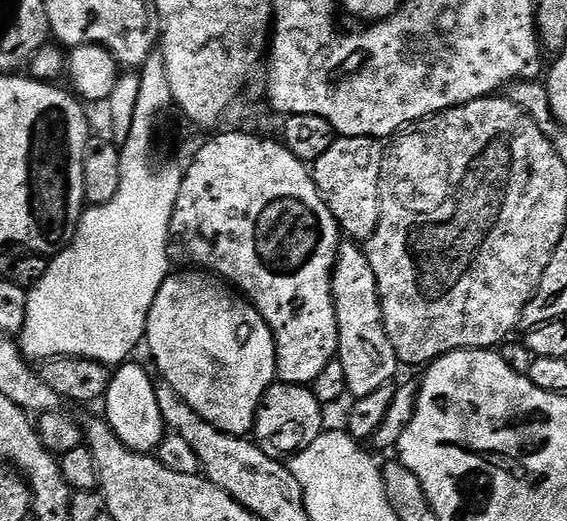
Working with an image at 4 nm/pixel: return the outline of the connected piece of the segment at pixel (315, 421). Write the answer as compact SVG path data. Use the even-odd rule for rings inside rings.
M273 383L264 391L264 397L256 411L254 440L262 451L277 458L288 458L302 451L314 438L325 431L324 412L320 400L313 394L311 387L302 384Z

